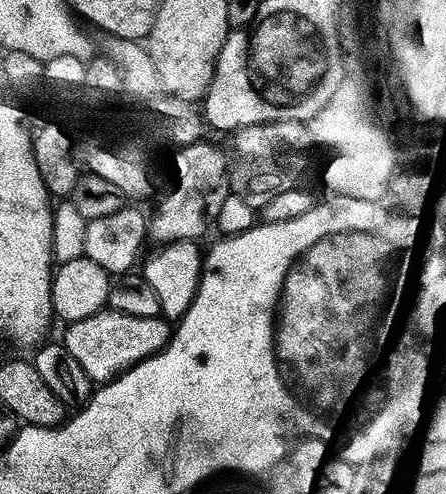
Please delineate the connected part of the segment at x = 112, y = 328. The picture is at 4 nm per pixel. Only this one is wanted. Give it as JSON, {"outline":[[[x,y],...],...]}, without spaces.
{"outline":[[[112,310],[99,311],[91,318],[83,318],[79,322],[68,325],[64,330],[66,332],[63,347],[74,356],[75,361],[79,362],[79,366],[87,373],[94,371],[93,356],[97,356],[101,352],[101,343],[105,340],[104,332],[109,335],[109,340],[113,343],[109,348],[110,354],[125,356],[126,361],[124,363],[129,366],[145,359],[146,356],[152,356],[153,353],[158,352],[171,335],[170,325],[157,316],[135,317]]]}

